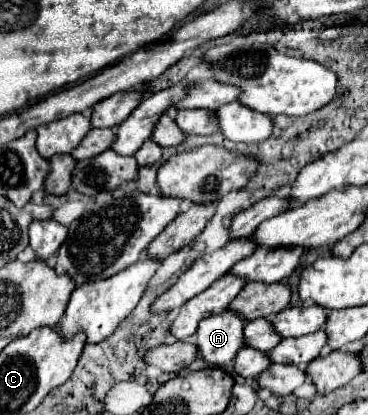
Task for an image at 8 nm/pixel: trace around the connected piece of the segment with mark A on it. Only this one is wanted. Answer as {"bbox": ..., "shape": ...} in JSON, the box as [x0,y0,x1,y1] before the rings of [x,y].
{"bbox":[196,309,246,367],"shape":[[[232,309],[202,319],[196,331],[200,357],[204,357],[214,367],[230,363],[236,357],[238,349],[244,347],[244,325],[246,319],[242,319]]]}

